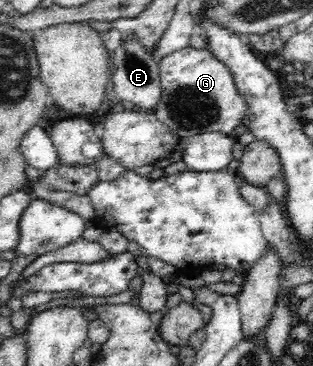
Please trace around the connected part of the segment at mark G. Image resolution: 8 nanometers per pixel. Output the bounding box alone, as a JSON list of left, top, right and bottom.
[157,47,247,140]

